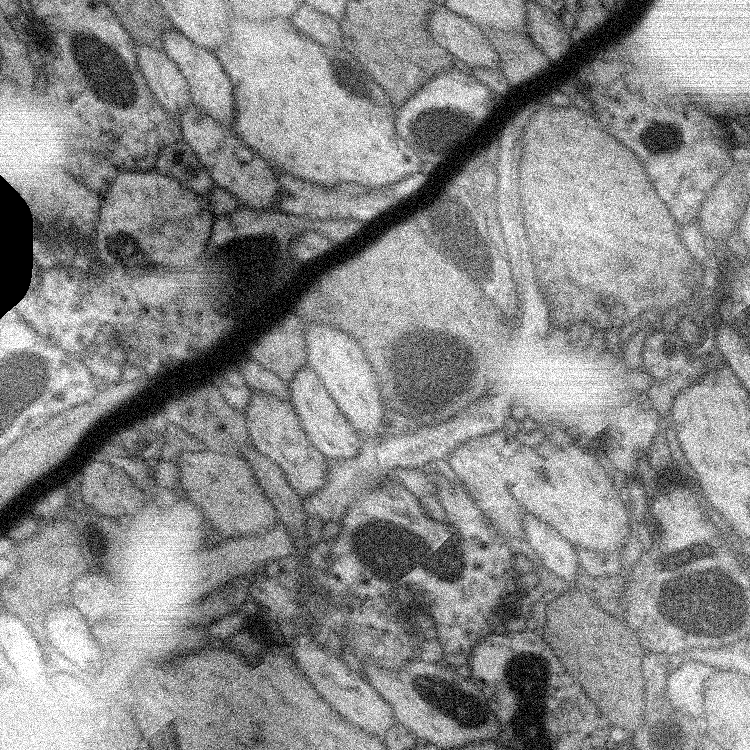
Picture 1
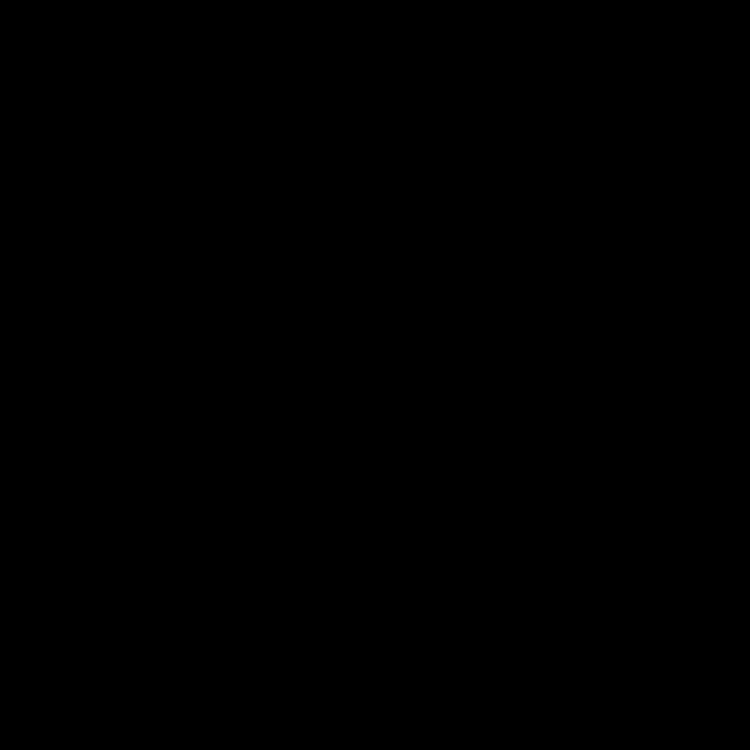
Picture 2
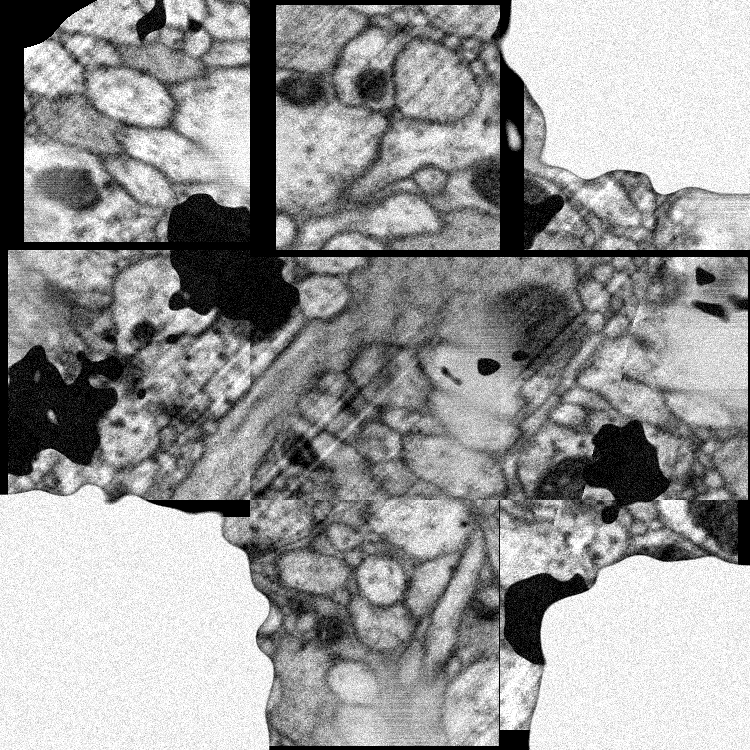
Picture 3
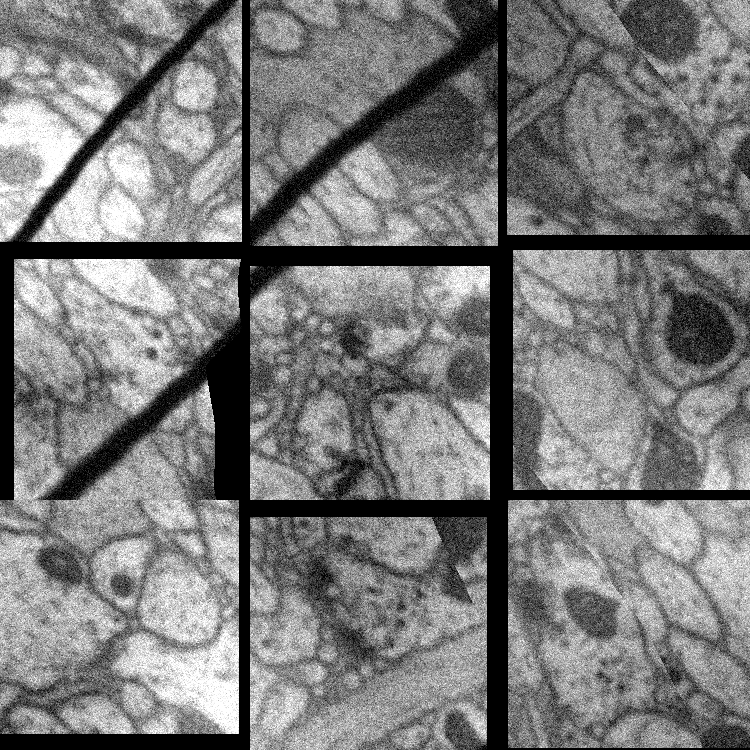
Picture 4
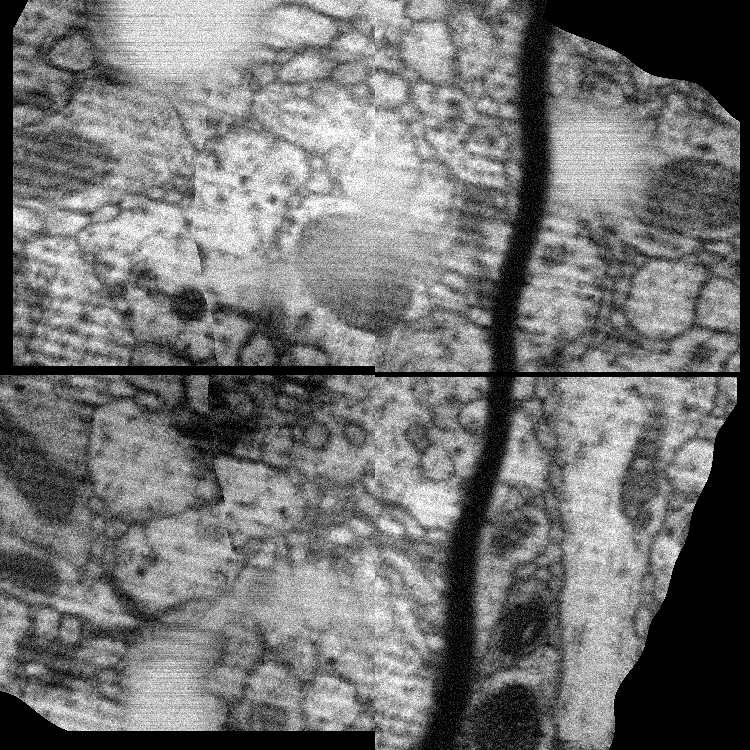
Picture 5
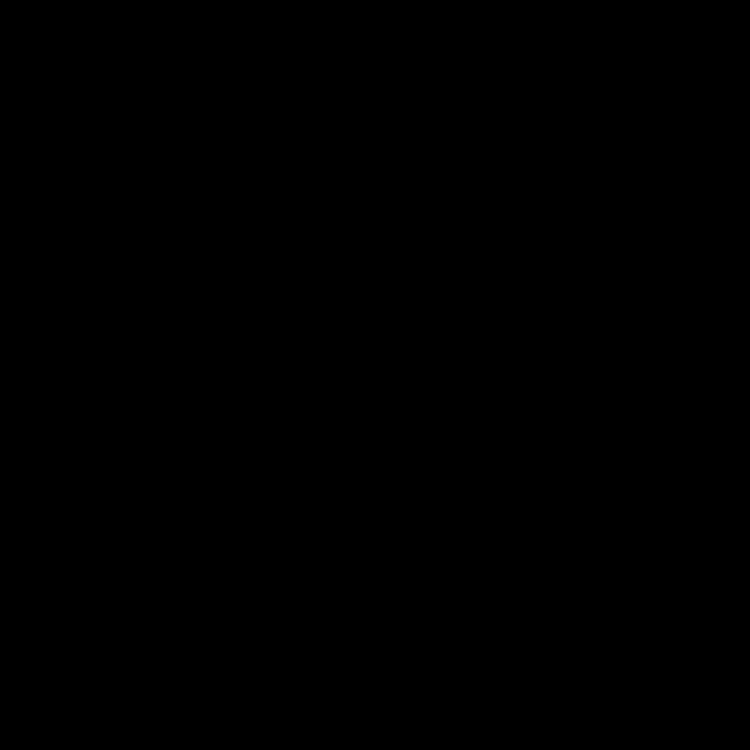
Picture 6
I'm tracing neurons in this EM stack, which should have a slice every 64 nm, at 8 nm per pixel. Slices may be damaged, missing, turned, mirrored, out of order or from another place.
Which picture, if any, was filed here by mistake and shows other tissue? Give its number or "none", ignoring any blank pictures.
5

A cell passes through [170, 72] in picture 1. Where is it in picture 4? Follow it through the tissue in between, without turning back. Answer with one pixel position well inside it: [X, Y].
[641, 607]

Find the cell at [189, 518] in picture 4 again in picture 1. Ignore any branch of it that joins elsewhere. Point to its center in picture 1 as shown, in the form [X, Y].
[459, 36]

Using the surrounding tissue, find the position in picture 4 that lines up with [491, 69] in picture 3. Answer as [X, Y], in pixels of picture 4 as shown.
[24, 410]

